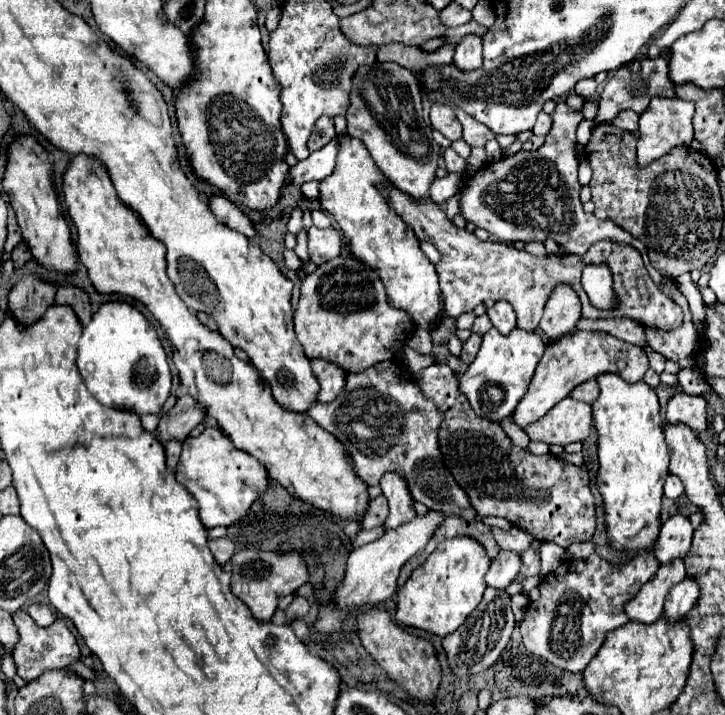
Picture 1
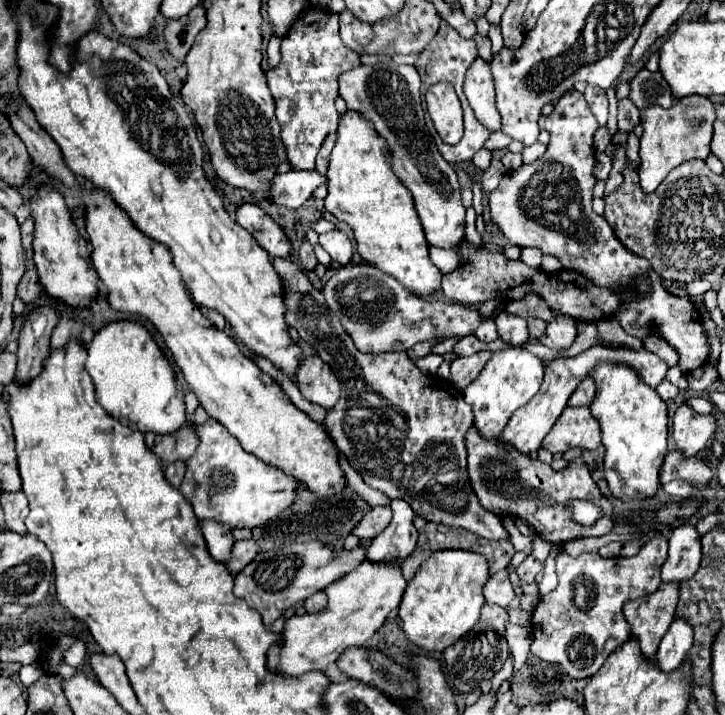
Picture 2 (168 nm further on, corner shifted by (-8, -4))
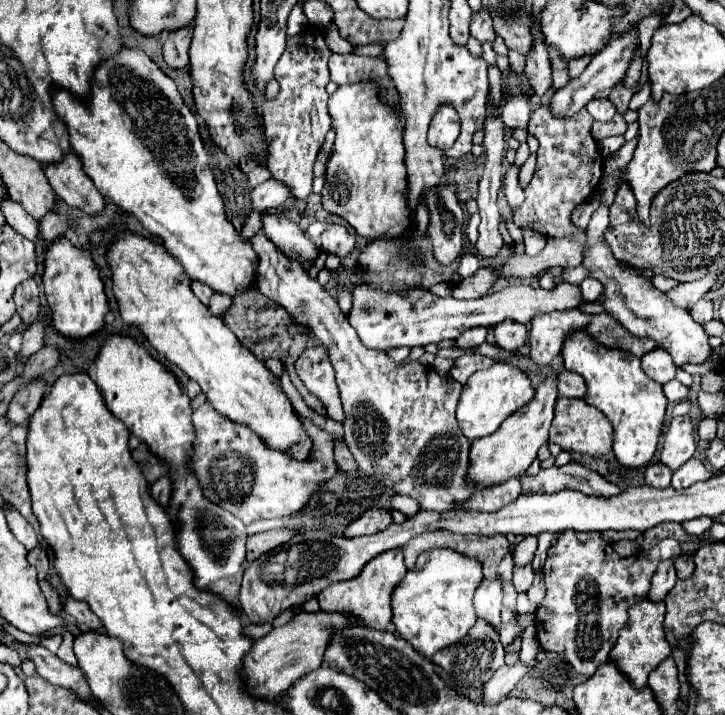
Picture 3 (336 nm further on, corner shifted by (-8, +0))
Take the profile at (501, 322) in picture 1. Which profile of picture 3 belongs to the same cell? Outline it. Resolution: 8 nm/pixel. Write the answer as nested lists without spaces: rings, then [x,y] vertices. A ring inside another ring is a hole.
[[[504,320],[504,322],[496,324],[494,332],[496,332],[496,342],[504,350],[512,350],[512,352],[516,352],[518,348],[524,346],[526,334],[528,334],[526,326],[520,322],[514,322],[514,320]]]

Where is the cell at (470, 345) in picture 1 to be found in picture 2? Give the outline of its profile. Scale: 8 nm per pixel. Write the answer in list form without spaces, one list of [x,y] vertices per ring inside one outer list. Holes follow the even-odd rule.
[[[480,350],[476,354],[472,354],[472,356],[462,356],[462,358],[454,360],[452,366],[450,366],[450,378],[448,380],[458,390],[464,390],[480,374],[480,370],[490,360],[490,356],[492,356],[490,350]]]

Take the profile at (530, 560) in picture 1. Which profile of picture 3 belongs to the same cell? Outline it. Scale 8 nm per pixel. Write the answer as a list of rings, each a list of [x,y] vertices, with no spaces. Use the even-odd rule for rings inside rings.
[[[524,566],[524,568],[514,568],[514,588],[518,594],[526,592],[530,586],[532,586],[532,578],[534,578],[534,572],[530,566]]]

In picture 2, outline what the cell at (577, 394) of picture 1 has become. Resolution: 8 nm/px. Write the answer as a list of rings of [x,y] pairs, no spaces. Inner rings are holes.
[[[586,378],[584,384],[580,384],[576,388],[576,392],[570,396],[568,400],[568,406],[590,406],[592,400],[596,396],[596,386],[594,386],[594,380],[592,378]]]

